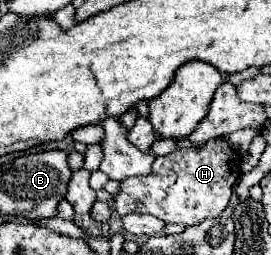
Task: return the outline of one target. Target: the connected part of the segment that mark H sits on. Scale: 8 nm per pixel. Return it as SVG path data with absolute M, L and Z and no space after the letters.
M186 138L176 140L178 148L166 156L158 156L148 176L136 176L120 182L120 192L112 196L114 210L120 216L138 212L150 214L166 224L194 226L206 218L218 218L228 206L232 188L240 178L240 152L230 148L228 140L214 138L204 146L192 146Z

